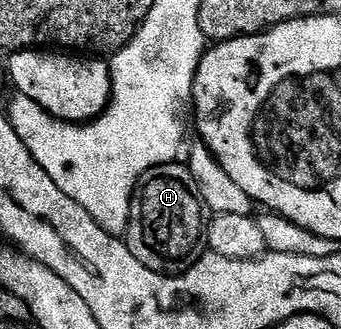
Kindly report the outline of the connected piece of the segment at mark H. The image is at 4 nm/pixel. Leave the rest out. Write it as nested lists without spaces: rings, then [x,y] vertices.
[[[175,161],[144,172],[131,205],[128,230],[130,250],[154,271],[174,273],[202,258],[207,239],[208,208],[202,202],[198,182],[189,166],[185,162]]]

